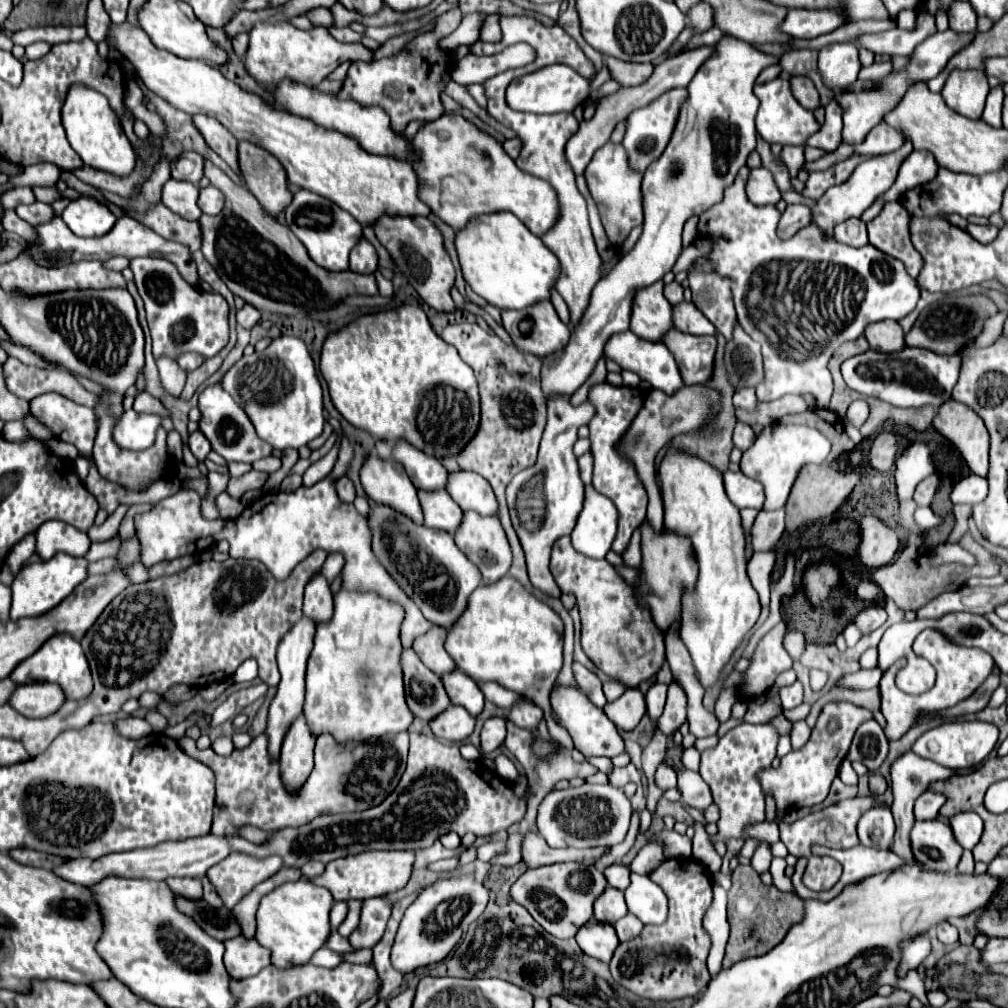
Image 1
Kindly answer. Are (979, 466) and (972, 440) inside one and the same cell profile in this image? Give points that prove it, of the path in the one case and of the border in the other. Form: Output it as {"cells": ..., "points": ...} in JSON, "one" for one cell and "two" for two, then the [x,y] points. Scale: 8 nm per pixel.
{"cells":"one","points":[[975,453]]}

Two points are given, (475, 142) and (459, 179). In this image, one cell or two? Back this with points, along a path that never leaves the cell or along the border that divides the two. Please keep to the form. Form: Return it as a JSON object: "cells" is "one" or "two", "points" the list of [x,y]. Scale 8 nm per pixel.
{"cells":"one","points":[[453,155]]}

